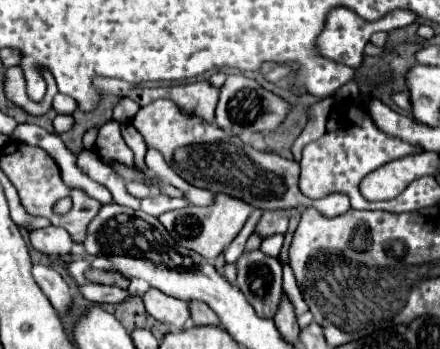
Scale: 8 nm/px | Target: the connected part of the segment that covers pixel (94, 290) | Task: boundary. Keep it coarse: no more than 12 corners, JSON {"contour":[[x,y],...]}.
{"contour":[[86,281],[78,291],[92,303],[118,303],[128,291]]}

